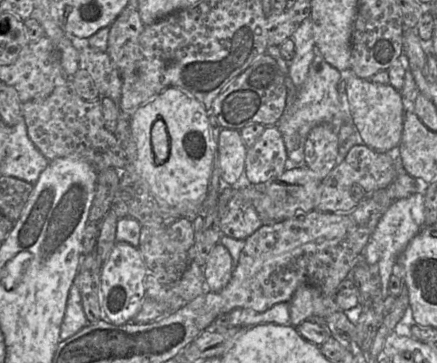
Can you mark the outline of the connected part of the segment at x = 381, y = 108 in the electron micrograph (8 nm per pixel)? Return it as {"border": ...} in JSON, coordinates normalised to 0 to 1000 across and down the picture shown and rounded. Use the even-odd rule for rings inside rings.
{"border":[[[803,190],[780,198],[789,223],[794,273],[808,336],[842,405],[874,421],[895,421],[915,397],[927,314],[927,273],[915,251],[895,234],[860,231],[822,215]]]}

